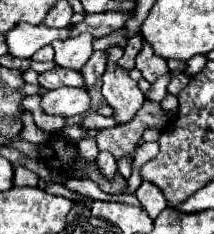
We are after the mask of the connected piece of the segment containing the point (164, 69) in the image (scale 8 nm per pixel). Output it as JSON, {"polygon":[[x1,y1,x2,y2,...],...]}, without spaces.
{"polygon":[[143,40,143,48,137,54,137,68,141,70,141,74,147,82,155,82,159,76,169,72,167,60,161,60,161,56,157,56,153,52,153,48,149,46,147,40]]}

